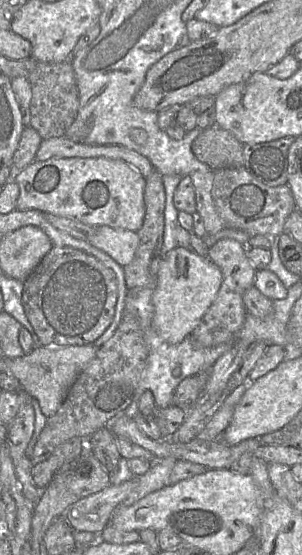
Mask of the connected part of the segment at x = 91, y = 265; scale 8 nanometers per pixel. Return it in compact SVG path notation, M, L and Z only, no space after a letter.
M53 246L24 281L22 290L25 314L44 347L93 343L112 323L117 299L114 271L94 256L68 246Z

